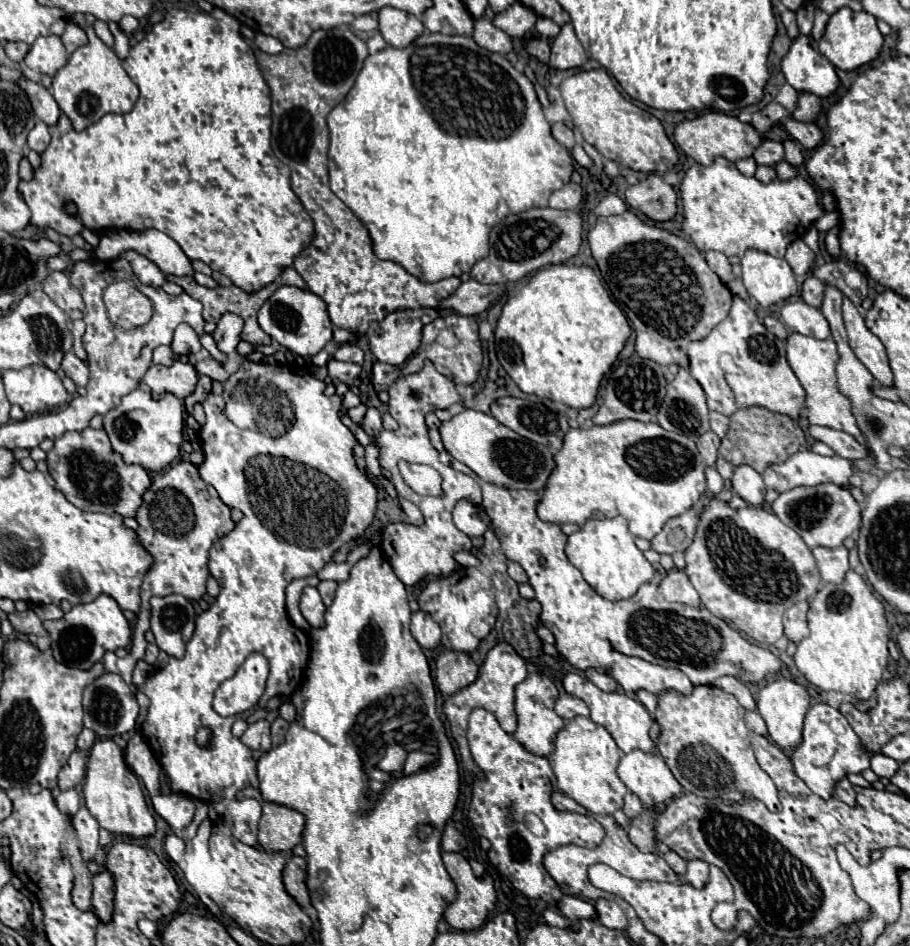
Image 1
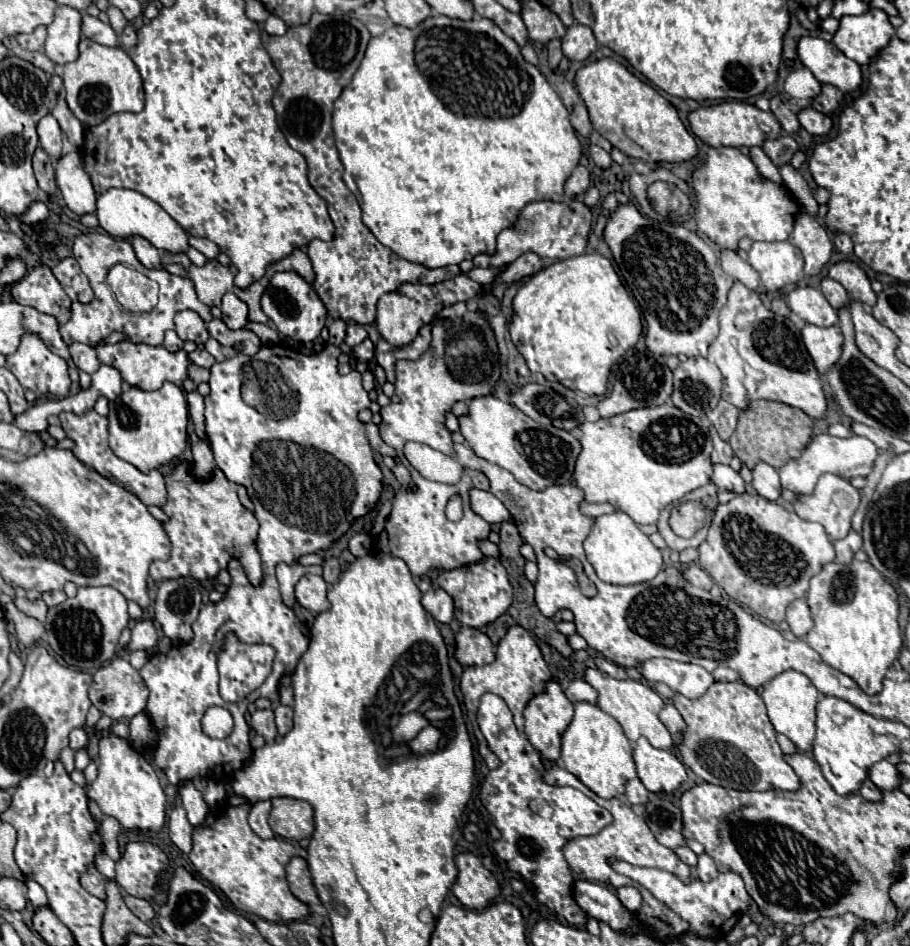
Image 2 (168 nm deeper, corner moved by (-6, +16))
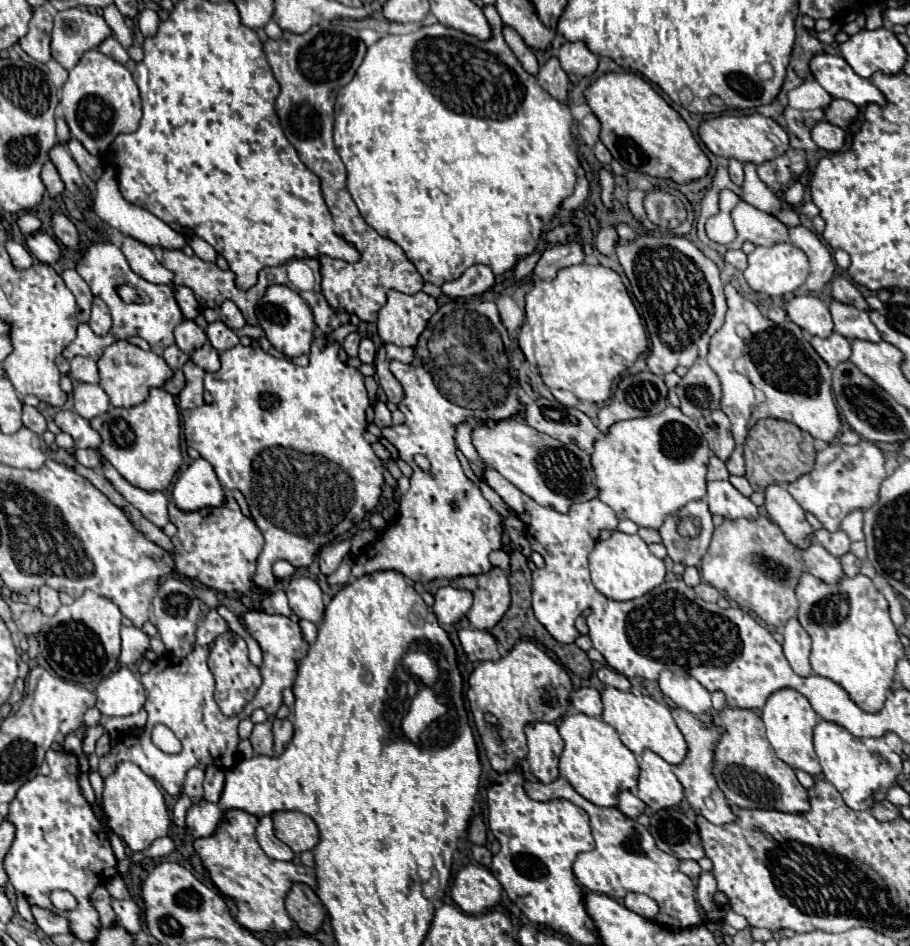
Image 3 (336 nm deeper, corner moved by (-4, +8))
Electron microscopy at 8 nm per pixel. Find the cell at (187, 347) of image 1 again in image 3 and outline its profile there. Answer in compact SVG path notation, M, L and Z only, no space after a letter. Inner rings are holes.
M185 320L175 328L175 342L185 354L191 354L207 342L207 336L193 320Z

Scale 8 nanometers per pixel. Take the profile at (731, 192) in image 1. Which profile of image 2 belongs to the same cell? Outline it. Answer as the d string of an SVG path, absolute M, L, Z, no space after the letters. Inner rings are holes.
M709 148L705 166L695 170L691 184L696 196L693 217L698 232L727 250L737 250L743 236L765 242L787 240L793 230L793 218L799 214L791 194L773 182L759 180L751 158L737 148Z

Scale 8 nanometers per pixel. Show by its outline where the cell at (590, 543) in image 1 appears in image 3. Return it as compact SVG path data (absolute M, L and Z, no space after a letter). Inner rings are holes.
M613 532L611 538L599 540L589 554L589 570L595 588L613 600L633 600L659 586L665 580L665 564L653 556L637 534Z

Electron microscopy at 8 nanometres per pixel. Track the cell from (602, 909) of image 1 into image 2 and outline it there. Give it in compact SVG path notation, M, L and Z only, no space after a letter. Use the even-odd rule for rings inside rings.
M623 886L617 890L617 898L623 902L623 906L629 910L629 912L637 912L641 908L641 894L637 888L633 886Z

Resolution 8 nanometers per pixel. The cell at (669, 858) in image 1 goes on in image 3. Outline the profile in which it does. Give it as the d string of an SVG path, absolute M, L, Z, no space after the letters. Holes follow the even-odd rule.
M683 860L683 862L681 862L681 872L687 874L693 882L697 882L697 878L699 878L699 874L701 874L701 868L699 868L699 864L697 864L695 860Z

